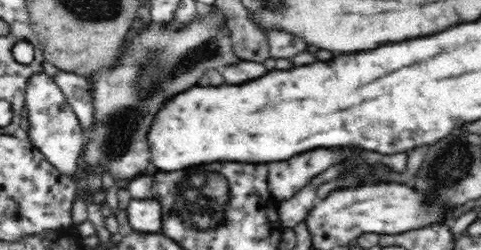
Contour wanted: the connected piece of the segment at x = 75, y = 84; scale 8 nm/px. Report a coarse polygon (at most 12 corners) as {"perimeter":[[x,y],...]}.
{"perimeter":[[58,69],[53,76],[82,127],[94,116],[87,77]]}

